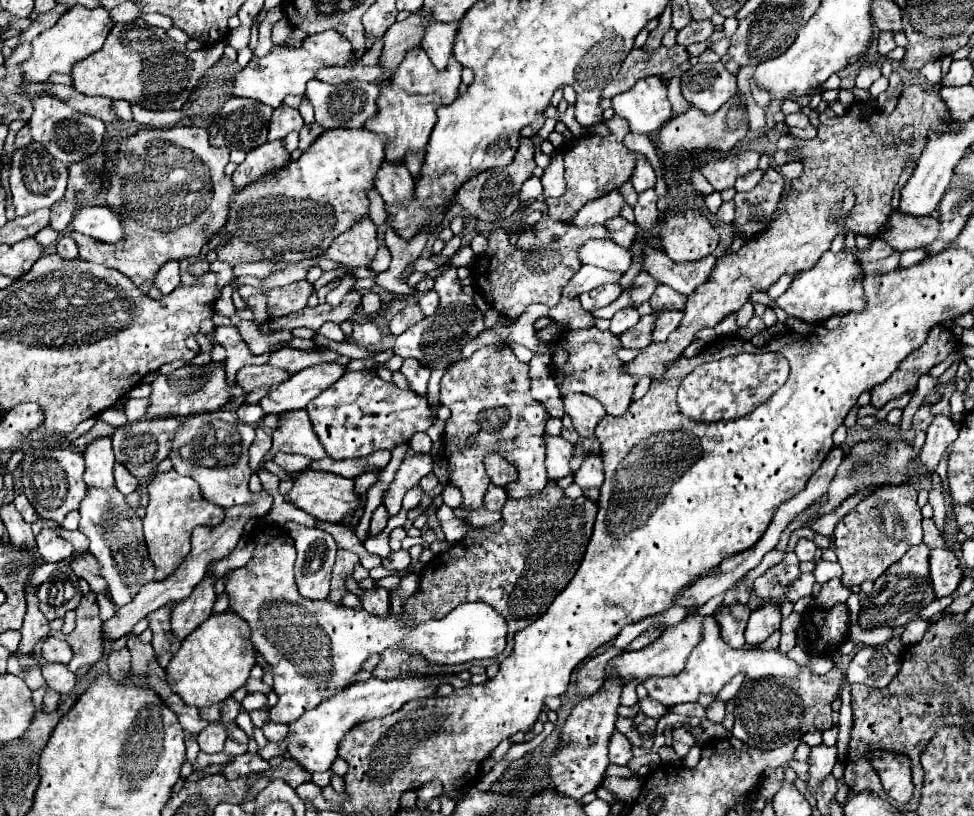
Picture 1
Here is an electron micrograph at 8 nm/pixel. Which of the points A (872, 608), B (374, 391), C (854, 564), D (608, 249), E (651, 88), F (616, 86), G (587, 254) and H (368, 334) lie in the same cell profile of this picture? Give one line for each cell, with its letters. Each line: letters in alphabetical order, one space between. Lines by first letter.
A
B
C
D G
E
F
H

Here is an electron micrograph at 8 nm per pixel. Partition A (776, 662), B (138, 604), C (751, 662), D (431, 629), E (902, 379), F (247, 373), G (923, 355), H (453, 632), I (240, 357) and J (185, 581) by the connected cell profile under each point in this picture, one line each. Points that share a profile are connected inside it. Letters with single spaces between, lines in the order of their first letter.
A C
B J
D H
E G
F
I

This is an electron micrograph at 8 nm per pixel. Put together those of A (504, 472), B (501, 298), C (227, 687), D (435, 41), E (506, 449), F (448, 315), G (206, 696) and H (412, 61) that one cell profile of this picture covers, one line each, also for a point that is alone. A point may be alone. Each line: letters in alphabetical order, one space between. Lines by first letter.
A
B
C G
D
E
F
H

